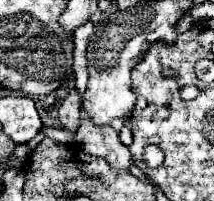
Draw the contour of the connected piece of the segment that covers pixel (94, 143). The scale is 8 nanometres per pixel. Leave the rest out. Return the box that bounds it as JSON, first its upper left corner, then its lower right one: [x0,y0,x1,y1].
[75,112,133,170]

